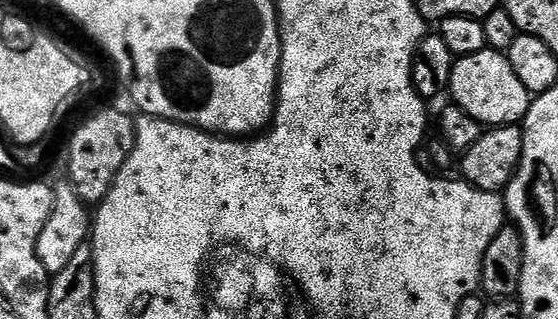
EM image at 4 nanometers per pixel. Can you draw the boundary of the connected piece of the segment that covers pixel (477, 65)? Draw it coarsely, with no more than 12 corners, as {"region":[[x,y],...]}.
{"region":[[508,54],[454,62],[448,94],[485,129],[520,124],[531,102]]}

